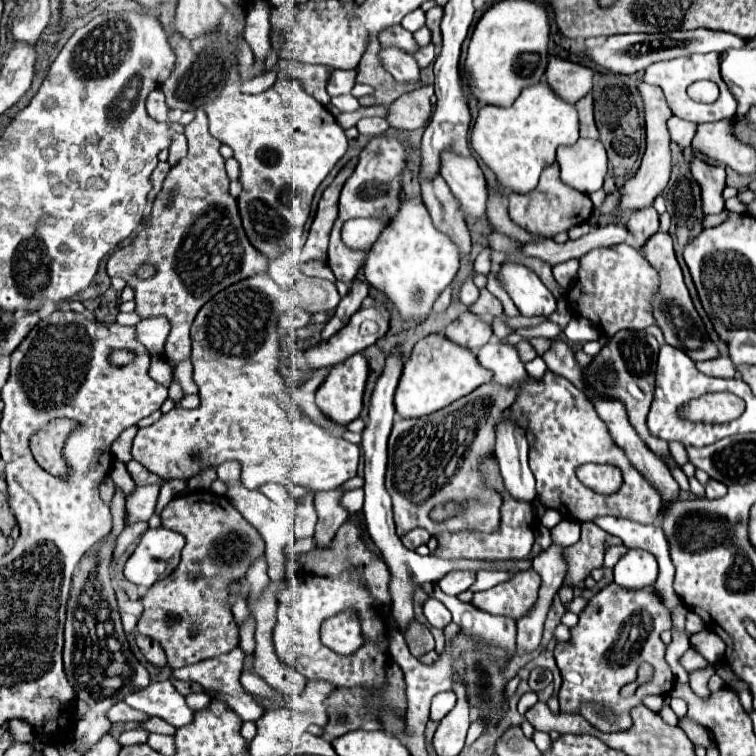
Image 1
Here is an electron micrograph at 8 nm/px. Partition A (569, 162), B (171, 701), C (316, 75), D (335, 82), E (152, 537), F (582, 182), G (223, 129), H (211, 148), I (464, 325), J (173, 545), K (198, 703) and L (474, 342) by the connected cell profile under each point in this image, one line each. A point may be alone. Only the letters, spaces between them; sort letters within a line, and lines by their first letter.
A F
B
C
D
E J
G
H
I L
K

